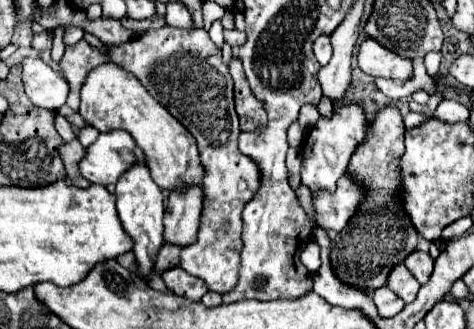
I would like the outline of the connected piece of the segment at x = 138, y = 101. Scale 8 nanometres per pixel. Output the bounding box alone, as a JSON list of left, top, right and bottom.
[79,64,203,192]

